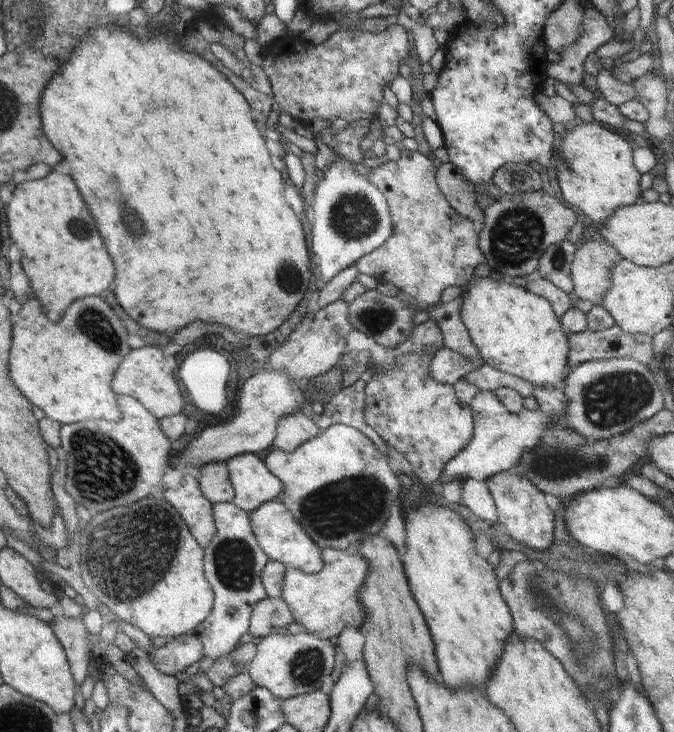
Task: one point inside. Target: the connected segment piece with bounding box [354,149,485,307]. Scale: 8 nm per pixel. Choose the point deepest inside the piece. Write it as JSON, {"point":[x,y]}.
{"point":[431,247]}

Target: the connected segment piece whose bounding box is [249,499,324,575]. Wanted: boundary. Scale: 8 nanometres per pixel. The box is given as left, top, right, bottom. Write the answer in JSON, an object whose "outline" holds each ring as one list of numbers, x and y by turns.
{"outline":[[280,499,269,500,261,504,256,511,249,513,249,516,253,532,269,560,284,564,288,570,297,569,310,575,315,575,322,570,324,560,321,556,320,546,310,538,302,528,302,524,294,518]]}

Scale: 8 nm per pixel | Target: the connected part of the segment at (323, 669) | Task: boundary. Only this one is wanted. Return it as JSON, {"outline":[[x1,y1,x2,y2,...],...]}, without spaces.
{"outline":[[287,631,272,632,257,640,257,651,246,672,256,687,268,689,280,700,305,695,317,690,328,694,333,689,332,668,334,666,334,648,326,639,312,633,299,632,292,634]]}

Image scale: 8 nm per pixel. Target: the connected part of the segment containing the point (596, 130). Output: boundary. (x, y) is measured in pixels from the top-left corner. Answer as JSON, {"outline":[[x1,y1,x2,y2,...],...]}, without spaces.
{"outline":[[598,122,583,123,574,130,567,131,567,133,566,138,562,138,560,134,557,136,553,166,557,170,557,178,564,200,568,204,580,208,584,212,588,223,601,225,618,208,645,202,643,198,640,198,640,171,632,162,632,148,620,134,606,129]]}

